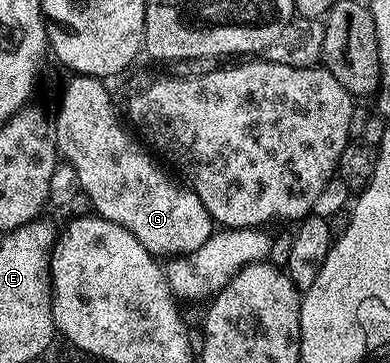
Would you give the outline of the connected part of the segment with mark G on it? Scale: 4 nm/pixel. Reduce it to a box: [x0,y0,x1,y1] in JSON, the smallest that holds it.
[51,75,215,259]

